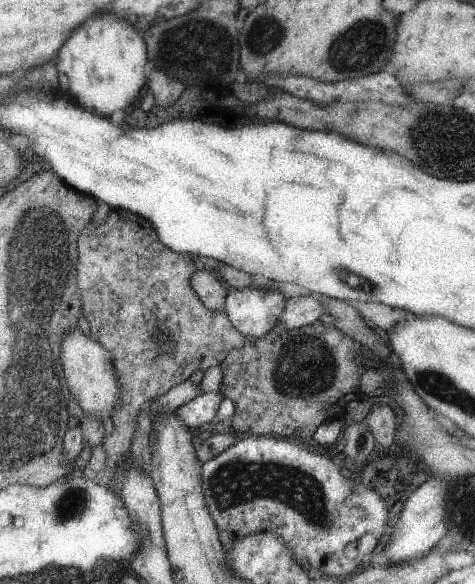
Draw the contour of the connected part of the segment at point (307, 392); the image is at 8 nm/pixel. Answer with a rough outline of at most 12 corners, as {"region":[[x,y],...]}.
{"region":[[276,324],[218,365],[236,436],[311,437],[360,399],[357,343]]}

